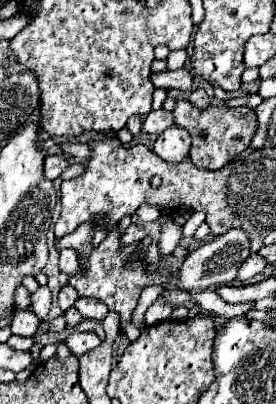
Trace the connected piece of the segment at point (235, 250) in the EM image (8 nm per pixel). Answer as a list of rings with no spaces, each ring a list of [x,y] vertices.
[[[230,229],[224,235],[214,237],[210,243],[204,243],[198,249],[190,251],[190,255],[184,259],[178,271],[176,287],[180,291],[204,291],[210,285],[226,285],[236,279],[238,267],[242,265],[242,261],[248,259],[248,255],[250,255],[250,239],[246,231]]]

